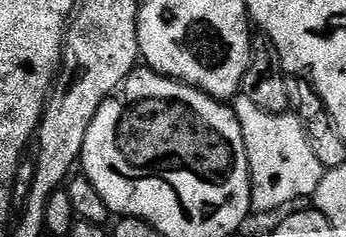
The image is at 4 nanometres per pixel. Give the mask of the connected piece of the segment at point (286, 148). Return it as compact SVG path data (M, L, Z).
M243 95L236 98L235 112L243 131L249 175L253 183L252 208L256 212L258 209L261 213L273 213L288 201L297 201L300 197L312 198L326 169L315 155L313 143L305 132L304 120L292 111L268 113Z

